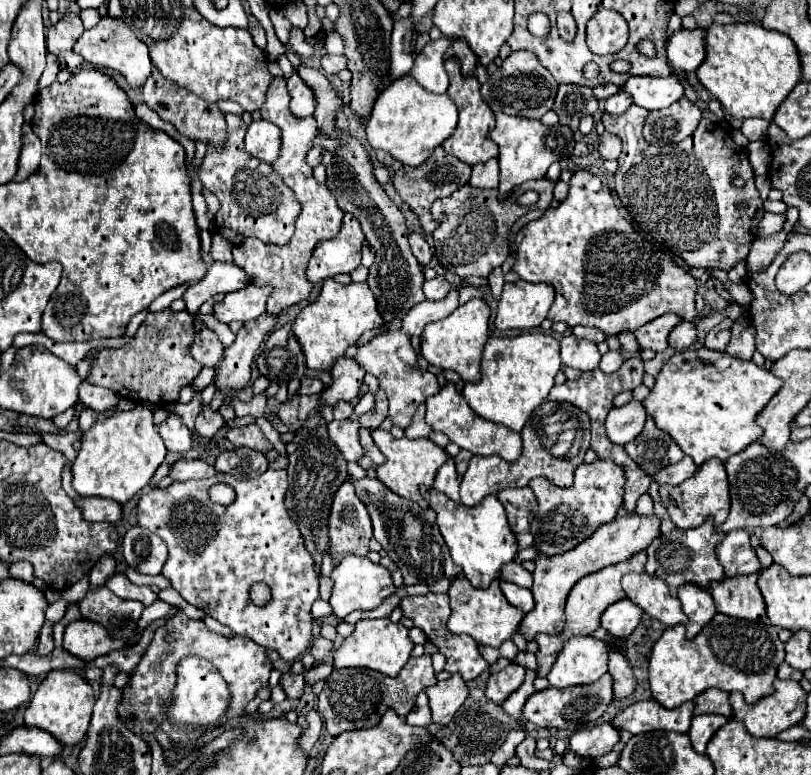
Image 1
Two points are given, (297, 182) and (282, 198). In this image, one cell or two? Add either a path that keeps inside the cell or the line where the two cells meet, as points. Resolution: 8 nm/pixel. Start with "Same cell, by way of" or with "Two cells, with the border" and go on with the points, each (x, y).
Two cells, with the border (292, 237), (295, 232), (295, 221), (301, 208), (292, 190), (284, 184), (284, 181), (281, 181), (281, 177), (273, 173), (271, 163)

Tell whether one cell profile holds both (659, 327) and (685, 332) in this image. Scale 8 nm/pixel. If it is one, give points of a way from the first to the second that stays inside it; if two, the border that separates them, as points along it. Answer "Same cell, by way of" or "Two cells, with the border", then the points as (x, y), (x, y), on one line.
Two cells, with the border (669, 346), (667, 341), (668, 334), (672, 331), (672, 328), (676, 326), (678, 322), (681, 322), (681, 320)

